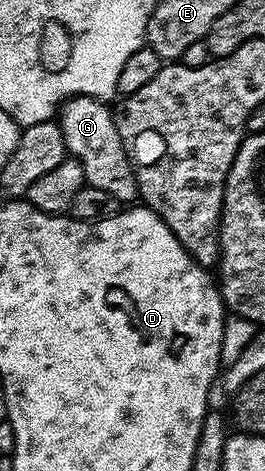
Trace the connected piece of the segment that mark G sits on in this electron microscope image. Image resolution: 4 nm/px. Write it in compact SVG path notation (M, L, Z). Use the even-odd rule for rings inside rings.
M77 95L73 99L65 100L59 111L65 150L83 165L88 186L111 193L111 197L115 197L122 205L133 205L139 199L137 178L129 154L115 129L113 111L105 107L108 106L102 100L86 95Z

